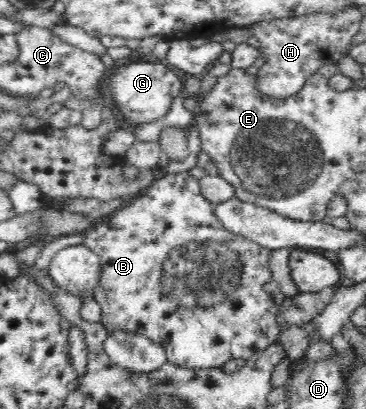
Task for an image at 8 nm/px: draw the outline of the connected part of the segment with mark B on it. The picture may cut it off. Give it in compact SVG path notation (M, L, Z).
M183 170L181 173L171 173L171 175L164 173L163 179L155 181L147 189L145 196L124 204L109 217L106 217L100 223L96 223L83 233L82 244L99 254L101 275L99 275L99 286L94 299L101 306L101 323L107 328L108 333L113 333L115 330L125 330L125 332L144 335L151 341L163 346L169 363L189 369L222 368L227 361L239 358L247 360L253 353L263 351L263 349L267 349L278 341L281 329L278 326L276 315L279 306L287 298L272 278L269 269L269 258L272 250L255 243L255 241L247 240L241 235L230 233L215 216L213 209L214 206L207 202L207 199L201 194L200 181L192 177L190 171Z

